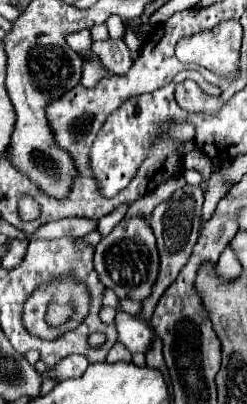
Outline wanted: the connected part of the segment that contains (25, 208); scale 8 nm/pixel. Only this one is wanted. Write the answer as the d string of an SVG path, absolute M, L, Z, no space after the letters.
M23 195L19 199L19 207L17 207L17 213L19 213L19 219L21 221L33 221L41 215L41 209L39 209L39 203L29 197L29 195Z

